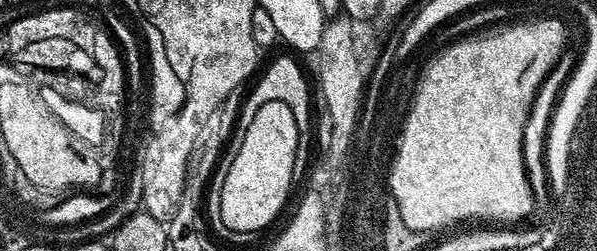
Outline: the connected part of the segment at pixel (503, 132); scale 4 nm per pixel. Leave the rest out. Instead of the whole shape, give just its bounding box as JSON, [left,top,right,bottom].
[388,21,567,233]

